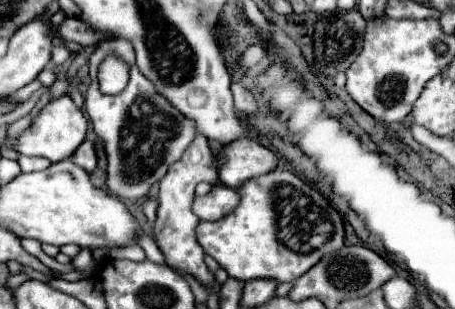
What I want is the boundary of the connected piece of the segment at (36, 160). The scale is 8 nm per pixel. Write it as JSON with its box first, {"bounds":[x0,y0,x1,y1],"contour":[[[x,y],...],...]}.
{"bounds":[19,155,51,167],"contour":[[[19,155],[19,165],[21,167],[49,167],[51,161],[43,159],[43,157],[25,157],[25,155]]]}

